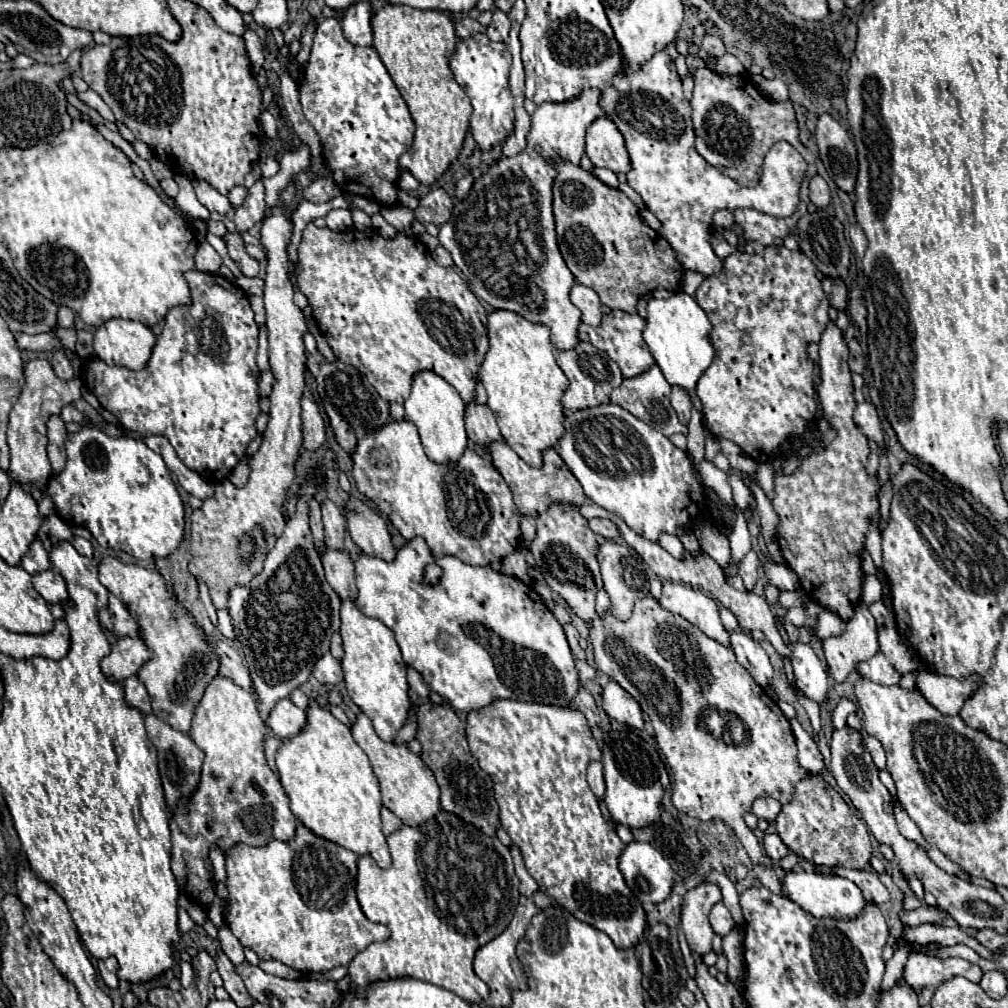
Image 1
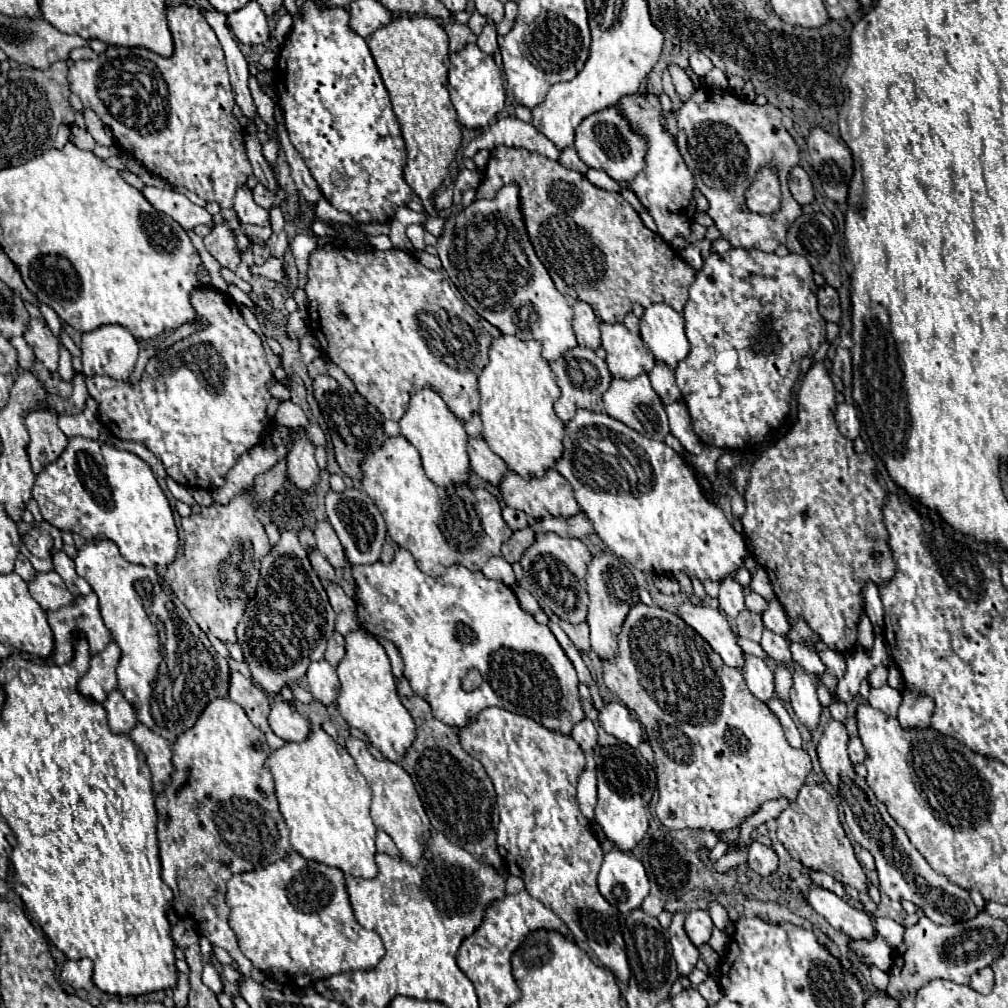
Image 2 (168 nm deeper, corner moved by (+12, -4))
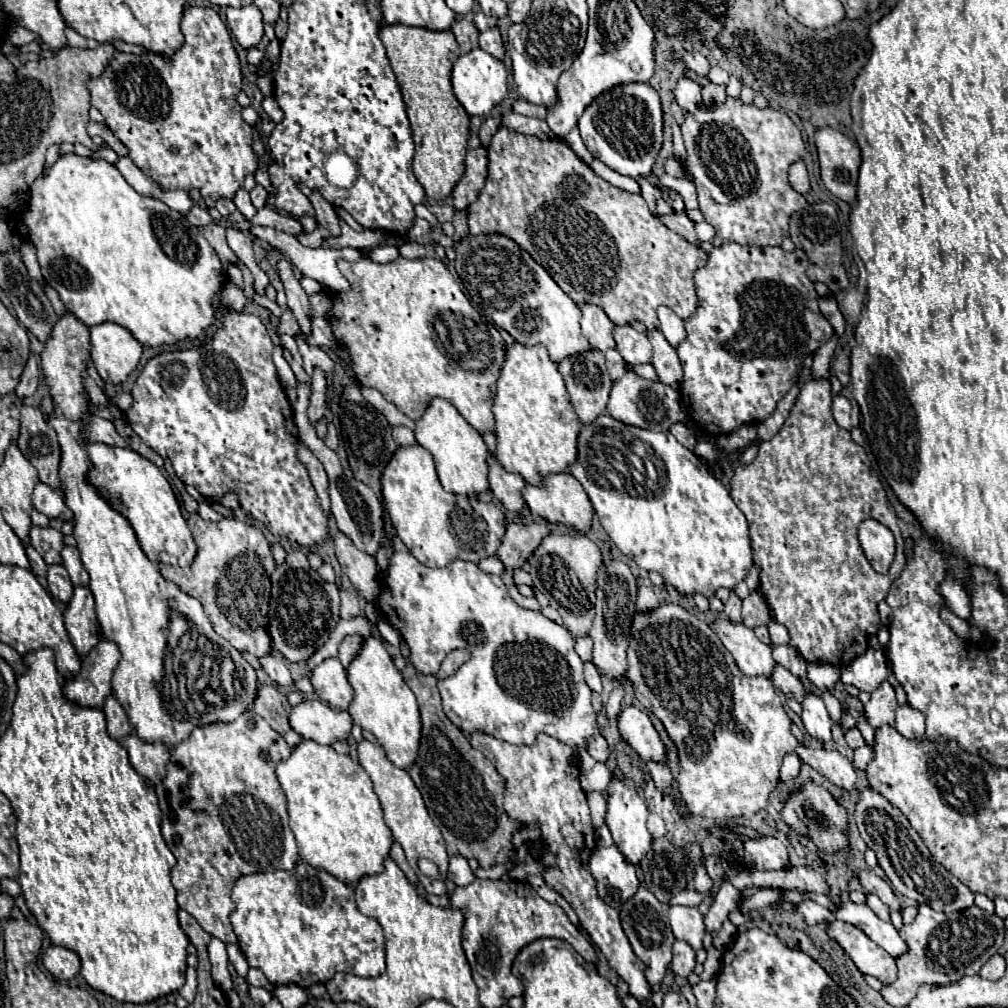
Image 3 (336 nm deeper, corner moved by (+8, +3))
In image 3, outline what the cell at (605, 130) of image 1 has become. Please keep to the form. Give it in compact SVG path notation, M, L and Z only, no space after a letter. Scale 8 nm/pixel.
M630 82L602 92L580 116L578 128L590 154L630 178L648 178L662 148L662 104L646 82Z

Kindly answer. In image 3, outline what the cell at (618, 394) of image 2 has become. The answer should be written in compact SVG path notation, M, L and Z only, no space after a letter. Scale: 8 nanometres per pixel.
M628 370L612 386L610 400L608 400L608 412L610 412L612 418L616 418L624 424L632 424L632 426L646 428L646 430L660 430L660 432L666 432L672 424L686 420L686 412L684 412L678 390L674 390L672 386L662 384L660 380L640 378L632 370Z

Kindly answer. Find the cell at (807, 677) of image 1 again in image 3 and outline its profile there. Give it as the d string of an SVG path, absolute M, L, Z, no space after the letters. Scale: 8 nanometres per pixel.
M812 692L802 702L802 722L804 722L806 732L812 738L816 738L816 740L820 740L824 744L832 740L832 734L830 734L832 720L830 720L830 716L826 712L826 706L824 706L822 698L814 696Z

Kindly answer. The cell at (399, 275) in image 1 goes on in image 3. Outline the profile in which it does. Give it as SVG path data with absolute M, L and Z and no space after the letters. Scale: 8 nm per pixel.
M360 258L356 262L346 262L346 260L338 260L338 268L340 272L348 278L350 282L350 290L348 292L340 292L340 294L334 294L334 310L332 310L332 316L330 316L330 326L334 330L334 336L336 340L346 346L350 350L350 356L352 356L352 362L354 362L354 372L356 372L356 378L360 380L362 386L368 386L368 388L374 388L378 390L388 402L392 402L400 412L404 412L408 418L412 420L418 420L426 406L430 406L432 398L444 398L448 400L460 414L462 418L474 428L478 430L480 434L486 434L486 432L494 432L494 414L492 414L492 404L494 404L494 398L492 398L492 386L496 390L496 380L498 380L498 374L504 366L504 360L506 360L506 342L504 338L500 336L500 332L494 328L494 324L490 324L482 314L478 314L472 304L468 302L468 298L464 296L464 292L460 290L458 282L454 280L454 276L448 272L448 268L436 260L436 258L422 258L422 260L406 260L406 258L398 258L390 264L374 264L370 262L368 258Z

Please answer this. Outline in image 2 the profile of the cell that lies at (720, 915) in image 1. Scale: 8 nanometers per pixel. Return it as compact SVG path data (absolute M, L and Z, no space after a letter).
M690 911L688 917L686 917L686 923L684 923L684 929L688 933L688 937L692 939L692 943L696 947L700 947L702 943L706 943L712 935L712 929L714 929L714 923L708 915L708 911Z

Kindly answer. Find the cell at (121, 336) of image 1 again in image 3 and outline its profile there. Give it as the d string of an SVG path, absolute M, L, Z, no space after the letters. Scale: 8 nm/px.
M104 322L90 328L92 362L104 382L122 384L136 370L142 344L122 326Z

